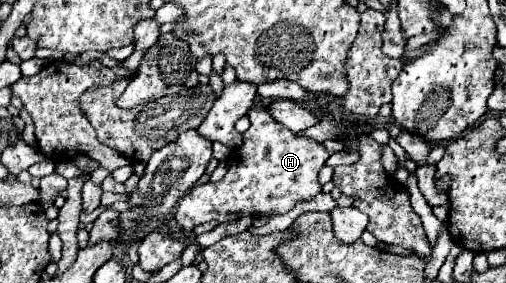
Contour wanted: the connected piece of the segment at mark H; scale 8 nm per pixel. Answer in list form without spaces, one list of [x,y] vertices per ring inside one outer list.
[[[265,104],[253,106],[249,110],[249,120],[251,126],[243,134],[243,144],[239,148],[243,156],[229,162],[223,180],[197,184],[181,198],[181,206],[175,210],[175,220],[185,232],[191,232],[195,226],[209,220],[233,222],[247,214],[285,214],[295,206],[295,202],[309,200],[321,192],[317,174],[329,158],[325,148],[319,142],[297,136],[283,124],[275,122]]]

